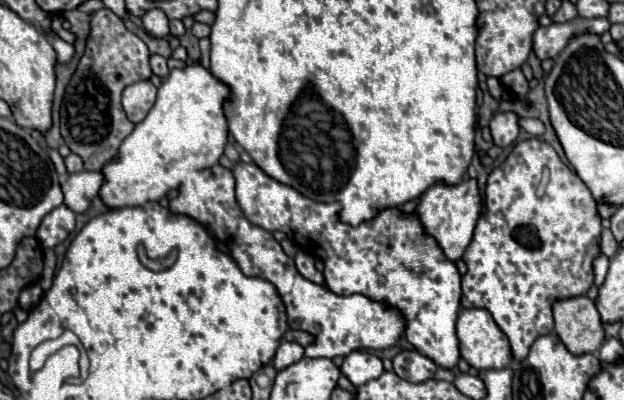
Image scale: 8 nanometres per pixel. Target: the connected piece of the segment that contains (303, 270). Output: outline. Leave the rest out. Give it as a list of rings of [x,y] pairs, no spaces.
[[[299,250],[297,256],[295,256],[295,266],[297,266],[297,270],[299,270],[299,274],[301,274],[303,278],[307,278],[307,280],[311,280],[311,282],[315,282],[315,284],[319,284],[319,286],[325,286],[325,278],[323,278],[323,274],[315,268],[315,258],[313,258],[309,252]]]

